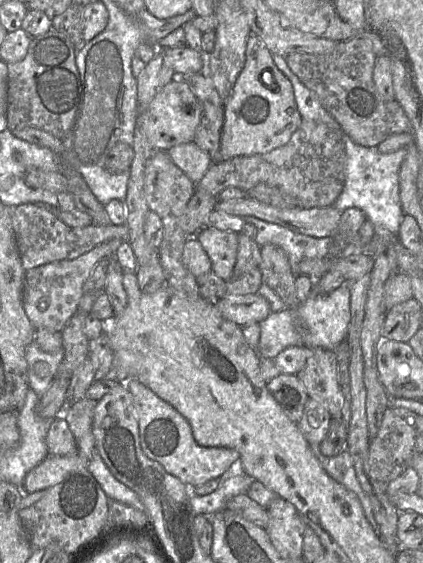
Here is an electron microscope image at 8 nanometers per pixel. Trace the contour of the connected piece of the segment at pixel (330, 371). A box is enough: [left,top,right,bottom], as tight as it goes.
[297,348,343,419]

